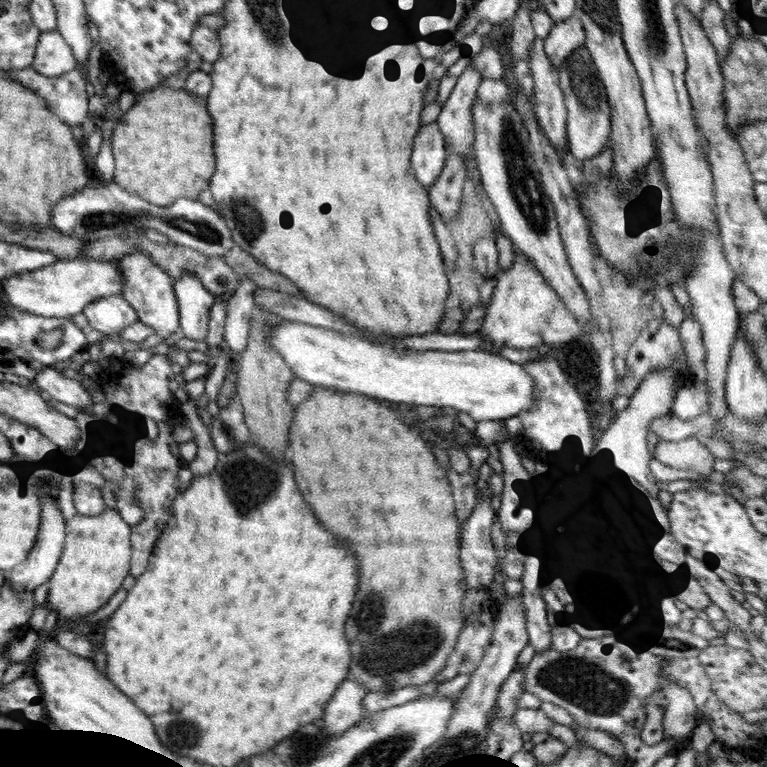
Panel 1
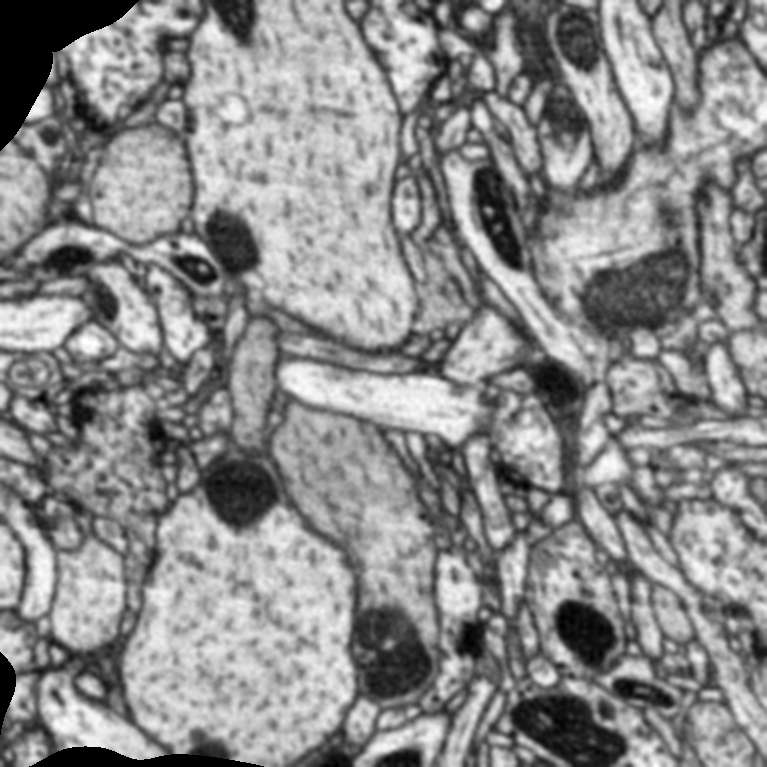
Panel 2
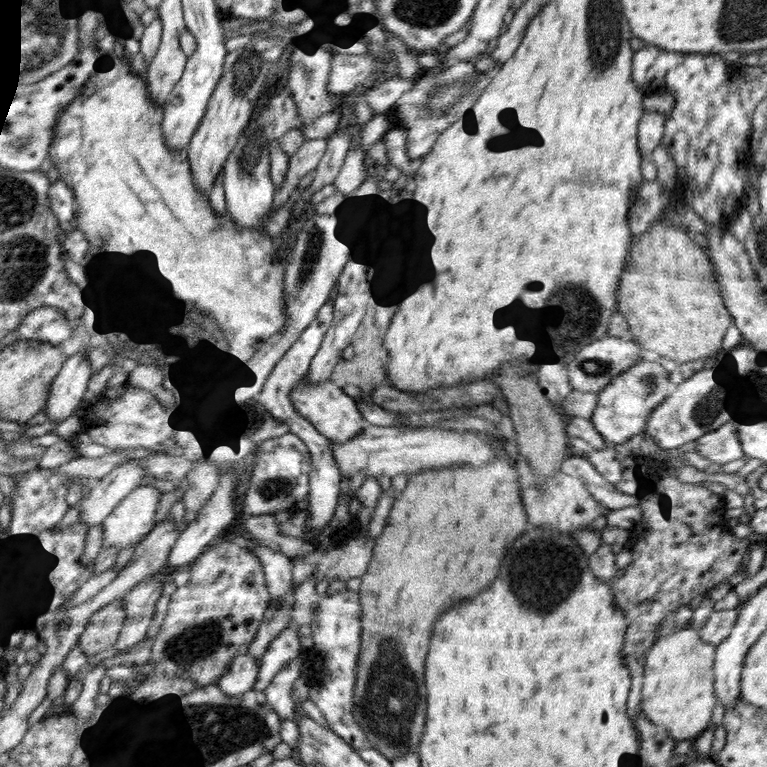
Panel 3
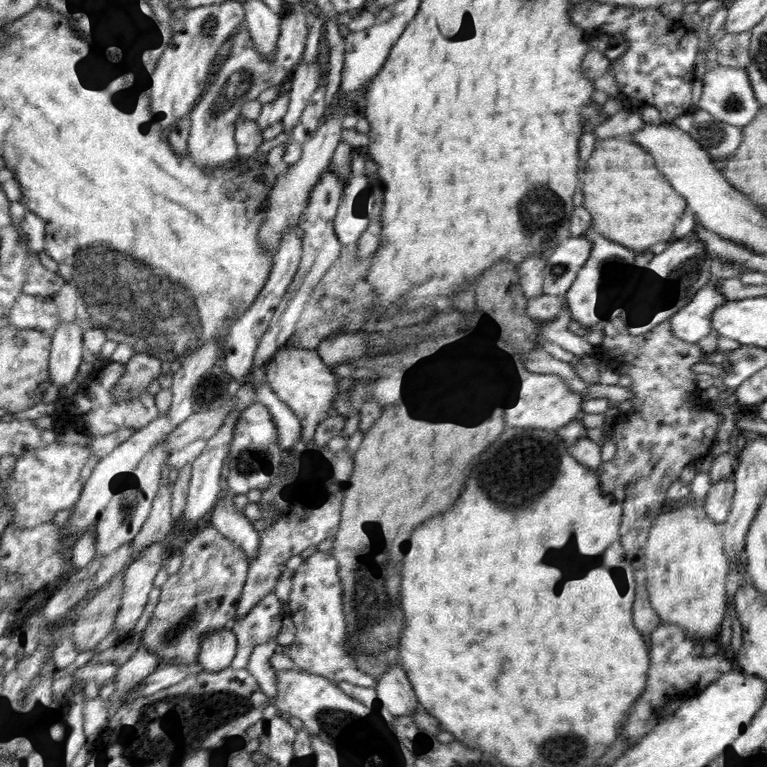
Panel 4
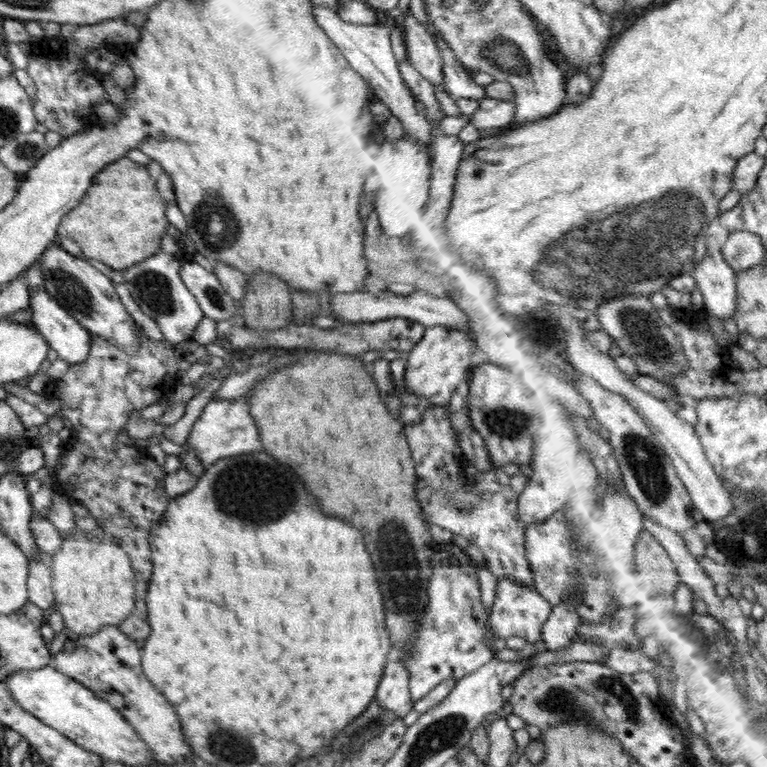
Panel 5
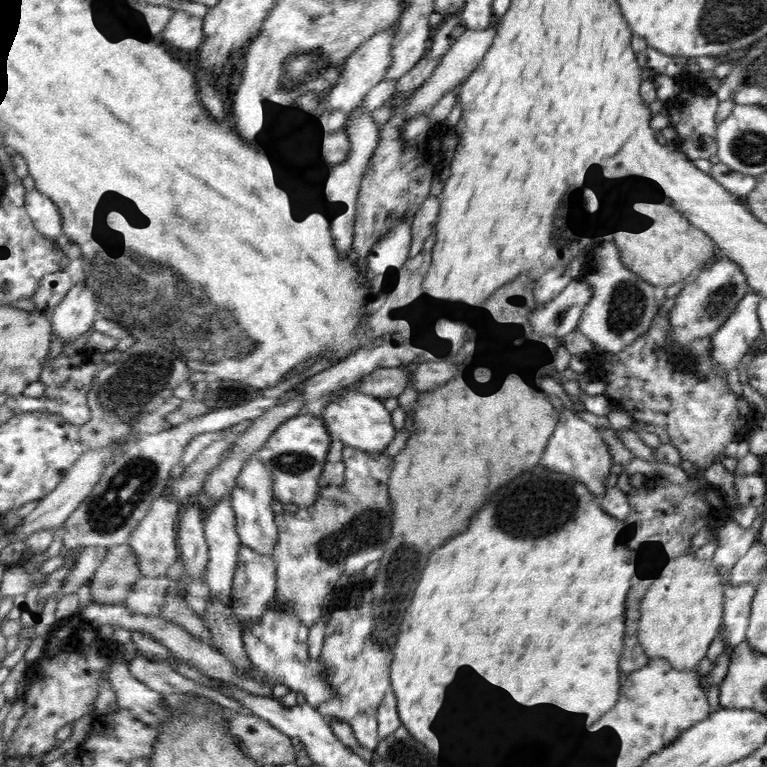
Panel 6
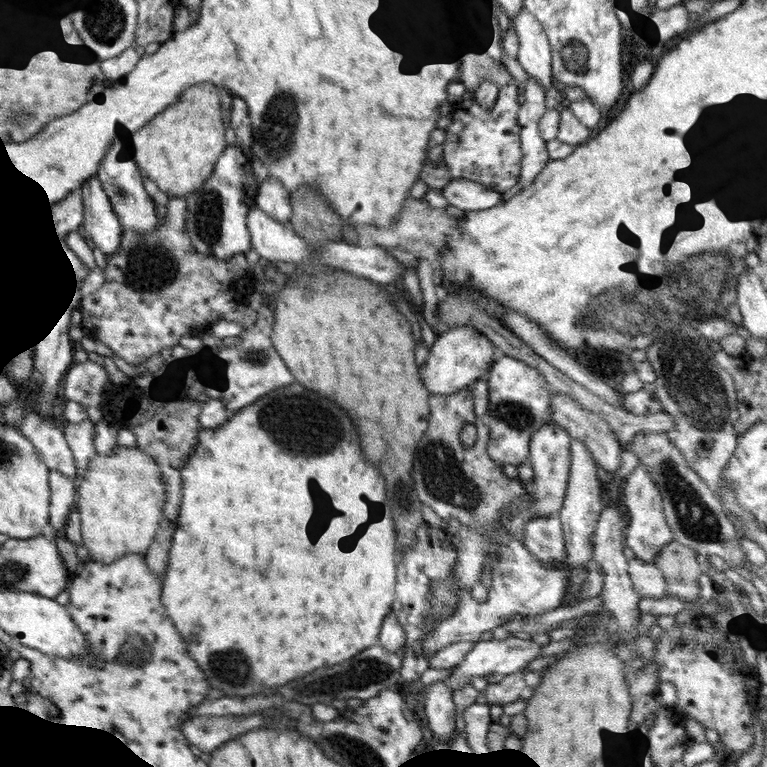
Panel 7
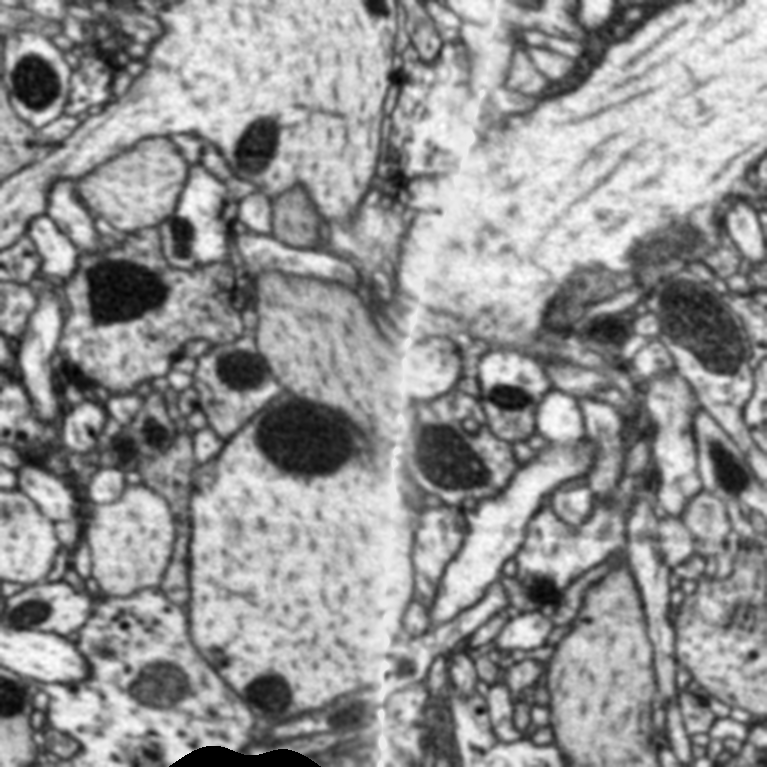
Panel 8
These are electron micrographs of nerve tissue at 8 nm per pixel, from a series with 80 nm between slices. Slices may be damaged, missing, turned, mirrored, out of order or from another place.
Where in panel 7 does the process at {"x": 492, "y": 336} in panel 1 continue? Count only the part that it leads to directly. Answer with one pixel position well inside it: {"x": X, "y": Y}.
{"x": 457, "y": 358}

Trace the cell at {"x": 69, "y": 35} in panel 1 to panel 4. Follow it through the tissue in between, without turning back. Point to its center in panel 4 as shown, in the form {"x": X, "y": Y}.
{"x": 749, "y": 8}

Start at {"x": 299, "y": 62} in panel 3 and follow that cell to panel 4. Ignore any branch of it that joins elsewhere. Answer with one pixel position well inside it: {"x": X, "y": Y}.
{"x": 263, "y": 25}

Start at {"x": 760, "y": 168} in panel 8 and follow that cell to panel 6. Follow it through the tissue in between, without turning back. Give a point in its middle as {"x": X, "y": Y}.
{"x": 47, "y": 219}

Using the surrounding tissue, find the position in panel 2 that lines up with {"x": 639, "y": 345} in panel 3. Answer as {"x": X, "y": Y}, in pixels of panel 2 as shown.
{"x": 168, "y": 239}

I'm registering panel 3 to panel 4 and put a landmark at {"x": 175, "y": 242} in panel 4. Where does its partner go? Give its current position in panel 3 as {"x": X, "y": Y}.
{"x": 210, "y": 279}

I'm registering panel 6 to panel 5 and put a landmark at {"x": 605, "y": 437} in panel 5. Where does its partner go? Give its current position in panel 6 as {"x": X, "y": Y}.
{"x": 172, "y": 470}

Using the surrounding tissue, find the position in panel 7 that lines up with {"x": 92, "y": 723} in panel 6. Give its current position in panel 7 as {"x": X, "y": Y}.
{"x": 681, "y": 714}

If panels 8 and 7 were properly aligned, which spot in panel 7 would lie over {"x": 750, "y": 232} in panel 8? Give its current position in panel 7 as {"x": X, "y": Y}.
{"x": 756, "y": 293}

